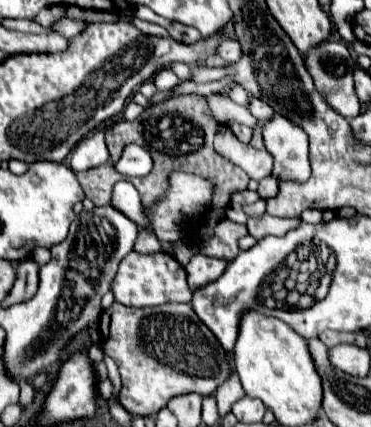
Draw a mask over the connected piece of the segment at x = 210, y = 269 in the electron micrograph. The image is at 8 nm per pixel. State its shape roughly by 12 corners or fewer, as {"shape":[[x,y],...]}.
{"shape":[[195,254],[185,266],[189,288],[197,290],[223,274],[225,260]]}

